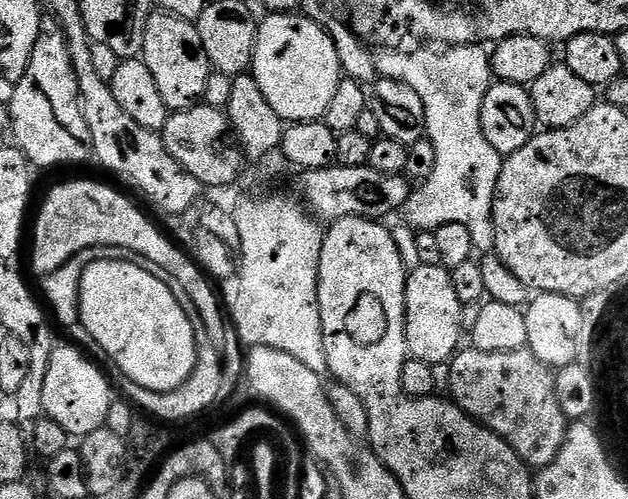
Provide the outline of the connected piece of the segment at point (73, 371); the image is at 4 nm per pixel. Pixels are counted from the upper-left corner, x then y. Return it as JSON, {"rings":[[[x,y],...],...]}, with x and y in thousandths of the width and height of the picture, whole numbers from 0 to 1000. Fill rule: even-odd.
{"rings":[[[88,691],[76,729],[76,754],[70,760],[67,828],[72,836],[89,842],[89,850],[96,850],[102,866],[129,882],[167,856],[178,804],[175,782],[178,790],[177,760],[167,758],[121,695]]]}

